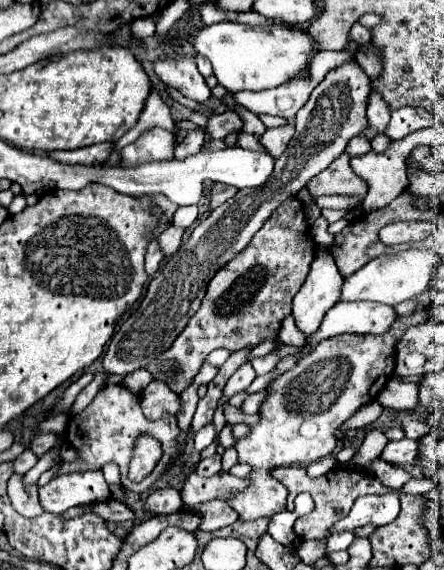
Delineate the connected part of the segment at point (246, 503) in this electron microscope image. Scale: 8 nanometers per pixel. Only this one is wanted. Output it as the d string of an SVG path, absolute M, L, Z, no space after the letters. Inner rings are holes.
M419 309L411 315L397 317L393 327L383 335L337 335L319 341L291 371L275 377L267 387L267 399L259 407L261 419L249 425L249 435L237 441L239 463L251 465L249 487L237 491L227 503L237 511L241 521L271 517L285 509L287 491L271 477L271 469L293 463L313 463L327 457L337 441L333 431L345 423L359 407L375 401L381 387L391 379L395 369L395 343L411 325L423 323L427 311Z

